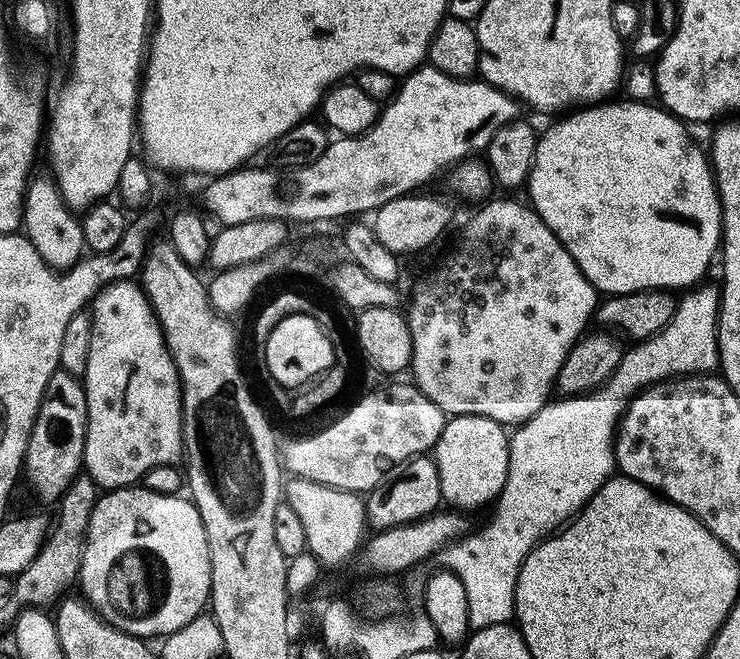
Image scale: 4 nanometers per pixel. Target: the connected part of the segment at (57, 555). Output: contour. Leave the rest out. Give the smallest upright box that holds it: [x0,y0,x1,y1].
[15,474,98,609]

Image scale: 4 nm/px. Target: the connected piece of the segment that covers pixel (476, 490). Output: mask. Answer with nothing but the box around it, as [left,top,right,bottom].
[434,416,510,510]

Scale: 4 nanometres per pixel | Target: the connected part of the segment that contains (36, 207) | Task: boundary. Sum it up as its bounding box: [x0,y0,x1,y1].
[22,177,88,270]

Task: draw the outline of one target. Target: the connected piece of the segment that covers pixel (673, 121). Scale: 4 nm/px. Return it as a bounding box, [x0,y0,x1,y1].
[526,102,724,297]

